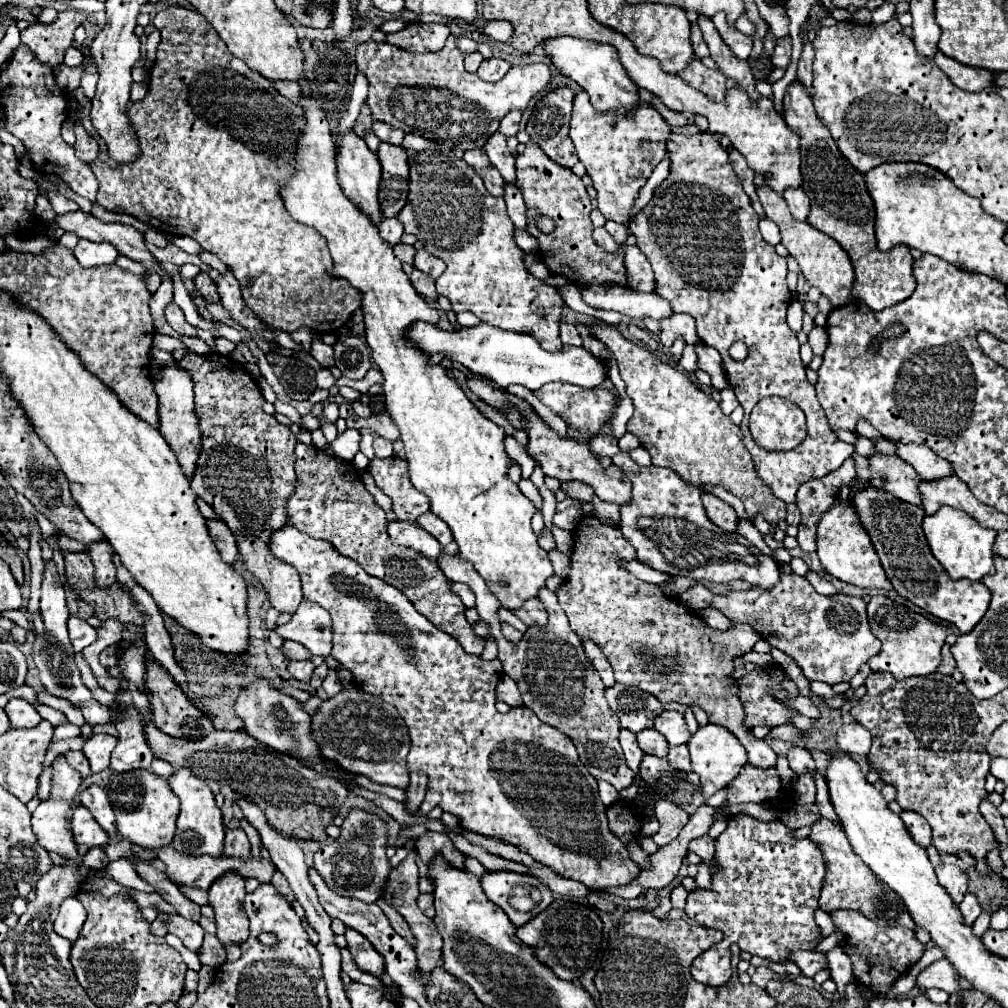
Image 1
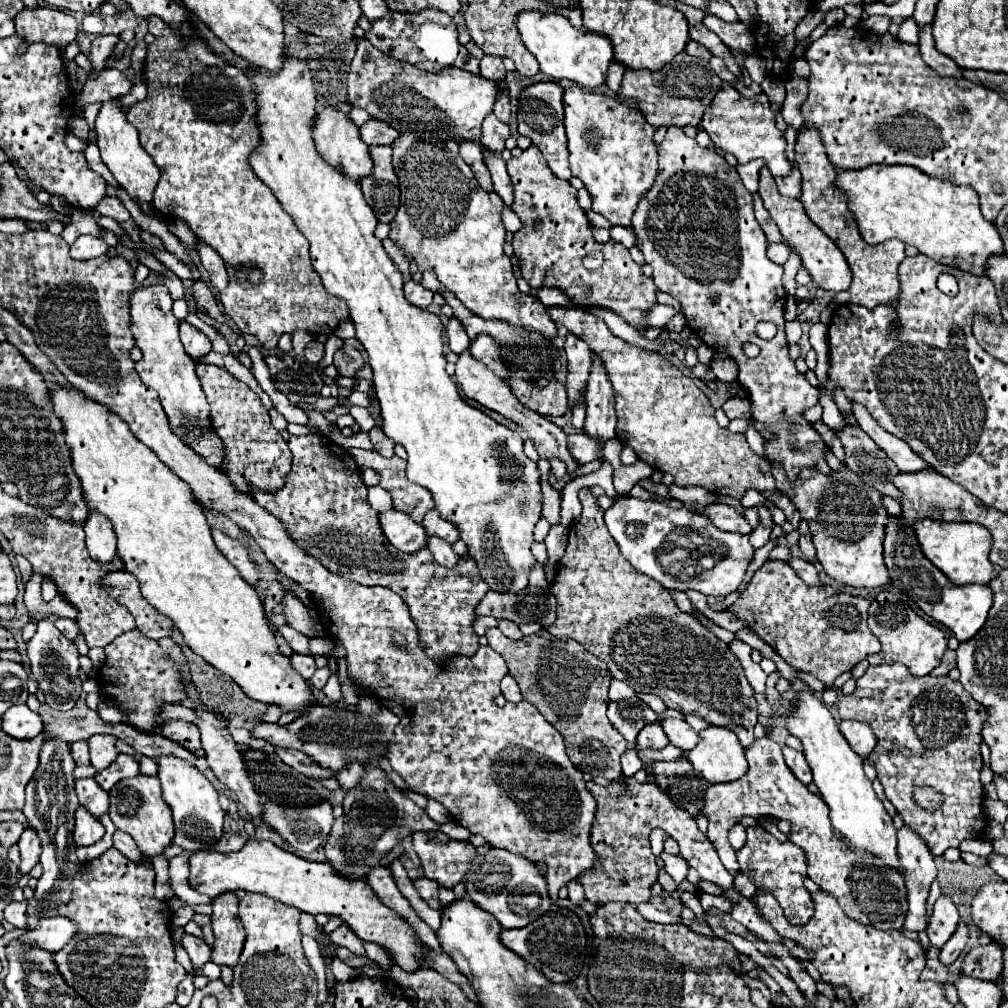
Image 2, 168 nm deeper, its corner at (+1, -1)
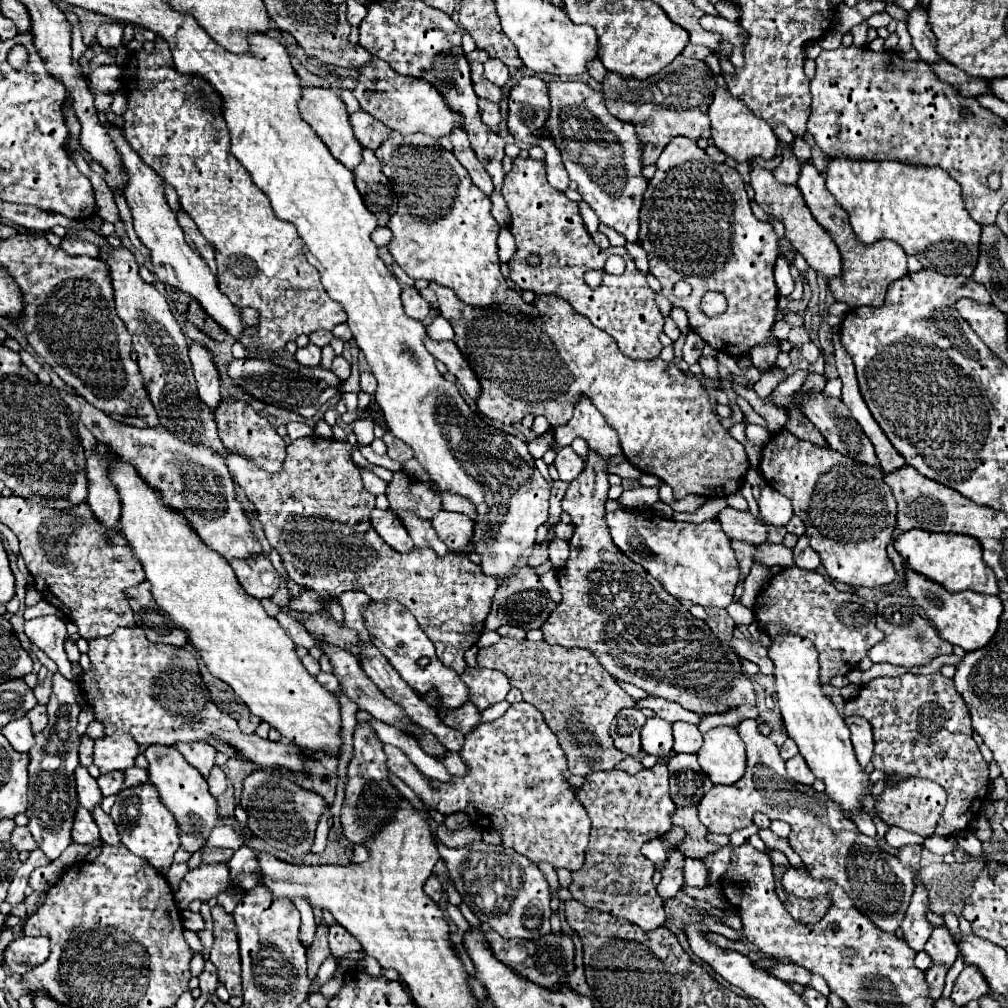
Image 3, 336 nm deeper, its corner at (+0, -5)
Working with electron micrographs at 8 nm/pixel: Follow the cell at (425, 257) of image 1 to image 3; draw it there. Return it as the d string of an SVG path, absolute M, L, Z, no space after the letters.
M430 282L430 288L436 292L438 296L438 310L440 314L452 324L454 332L456 332L456 344L460 348L460 352L464 354L464 358L470 362L472 370L476 370L476 376L480 378L480 384L482 384L482 394L480 398L476 400L478 404L478 410L492 418L492 420L498 420L498 422L504 422L504 424L514 424L514 422L520 422L526 414L542 414L548 418L550 426L552 428L558 428L558 426L564 426L568 424L568 420L572 418L572 406L578 398L578 394L588 394L594 402L594 406L600 410L600 414L606 418L606 422L618 432L620 436L620 444L622 444L622 450L624 450L624 456L628 458L628 462L632 466L636 466L640 472L648 472L648 474L654 474L658 476L660 480L664 480L668 486L672 486L674 490L674 498L680 500L688 494L698 494L698 496L704 496L704 498L726 498L734 492L738 492L744 484L744 476L748 472L748 456L746 456L746 448L734 440L728 432L724 432L722 424L718 422L718 416L716 412L712 410L710 406L710 400L708 400L708 394L702 386L700 380L696 380L694 376L686 376L682 370L678 370L672 362L664 362L660 358L654 358L654 360L632 360L628 358L626 354L620 352L620 348L616 346L616 340L606 334L604 330L598 330L586 316L580 316L566 300L560 300L560 298L554 298L554 296L536 296L534 300L534 308L536 308L536 314L532 316L526 316L524 312L520 312L520 308L516 306L510 306L510 304L502 304L502 306L490 306L490 308L478 308L478 306L468 306L464 304L462 300L458 300L458 296L448 290L446 286L438 284L438 282Z

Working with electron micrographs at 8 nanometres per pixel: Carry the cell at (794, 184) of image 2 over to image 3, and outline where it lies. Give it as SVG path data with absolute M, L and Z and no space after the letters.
M792 150L784 152L784 158L782 158L780 166L774 168L774 178L780 184L796 184L798 182L798 178L800 178L800 162L792 154Z

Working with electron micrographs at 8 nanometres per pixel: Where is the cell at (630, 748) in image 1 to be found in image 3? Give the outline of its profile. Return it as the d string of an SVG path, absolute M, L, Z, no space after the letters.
M624 758L616 768L624 770L624 772L628 772L628 774L638 774L644 766L642 766L640 760L636 760L636 758Z

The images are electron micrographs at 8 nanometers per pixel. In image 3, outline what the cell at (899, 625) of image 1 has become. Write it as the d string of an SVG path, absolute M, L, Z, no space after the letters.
M884 596L878 602L876 608L876 626L884 632L884 640L878 642L870 652L868 658L872 662L888 662L894 666L904 666L904 668L916 668L916 666L926 666L934 658L942 654L952 654L952 644L942 640L936 628L918 614L918 610L910 604L906 604L908 598L904 596Z

